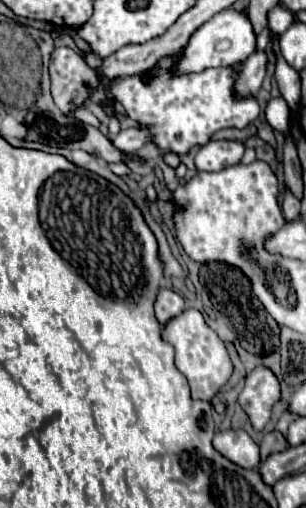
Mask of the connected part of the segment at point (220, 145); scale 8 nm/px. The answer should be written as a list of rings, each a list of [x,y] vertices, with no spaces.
[[[210,141],[208,145],[200,147],[194,163],[198,171],[222,171],[240,163],[244,155],[244,145],[238,141]]]

